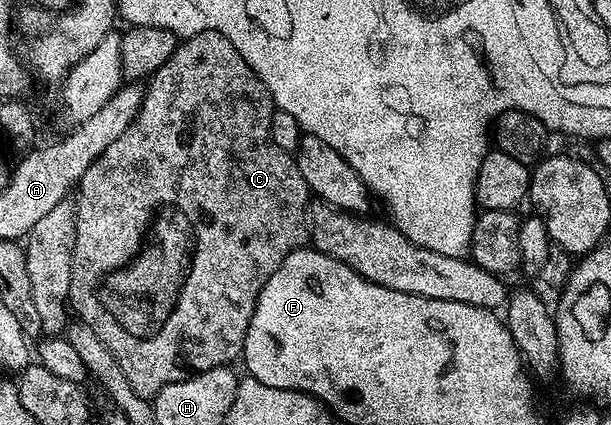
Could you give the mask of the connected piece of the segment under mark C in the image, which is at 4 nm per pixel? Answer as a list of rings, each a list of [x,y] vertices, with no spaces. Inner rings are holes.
[[[206,31],[193,37],[183,38],[177,44],[174,55],[170,55],[170,59],[166,59],[166,63],[162,63],[160,70],[152,74],[147,82],[144,90],[144,102],[138,111],[138,115],[130,123],[130,127],[126,127],[126,131],[122,131],[122,135],[118,135],[118,139],[114,139],[114,143],[110,143],[110,147],[106,147],[106,151],[102,151],[102,155],[98,155],[98,159],[94,159],[94,163],[90,163],[90,167],[80,177],[78,182],[80,194],[74,197],[77,237],[74,239],[73,267],[70,275],[68,299],[71,308],[73,310],[76,308],[75,316],[90,327],[94,327],[94,335],[98,335],[98,339],[102,339],[102,343],[106,343],[106,347],[110,347],[114,359],[118,359],[118,367],[122,367],[122,371],[126,371],[126,379],[130,379],[130,387],[134,387],[134,391],[138,391],[138,395],[151,399],[156,396],[158,391],[162,391],[162,387],[166,387],[170,383],[178,383],[194,373],[231,366],[232,360],[235,357],[237,360],[243,354],[246,331],[250,327],[250,319],[254,315],[256,300],[266,283],[266,279],[270,279],[270,275],[274,275],[274,271],[278,271],[278,267],[282,263],[282,259],[286,259],[286,255],[290,255],[295,249],[303,249],[309,244],[310,200],[308,201],[308,197],[310,198],[310,190],[306,179],[302,179],[302,171],[298,171],[295,156],[282,151],[282,147],[278,147],[278,143],[274,143],[274,139],[270,139],[270,119],[273,112],[272,96],[266,87],[266,83],[262,83],[262,79],[258,79],[258,75],[252,70],[250,63],[246,63],[246,59],[242,59],[242,55],[238,55],[238,47],[234,47],[234,43],[230,43],[230,39],[226,39],[226,35]]]

